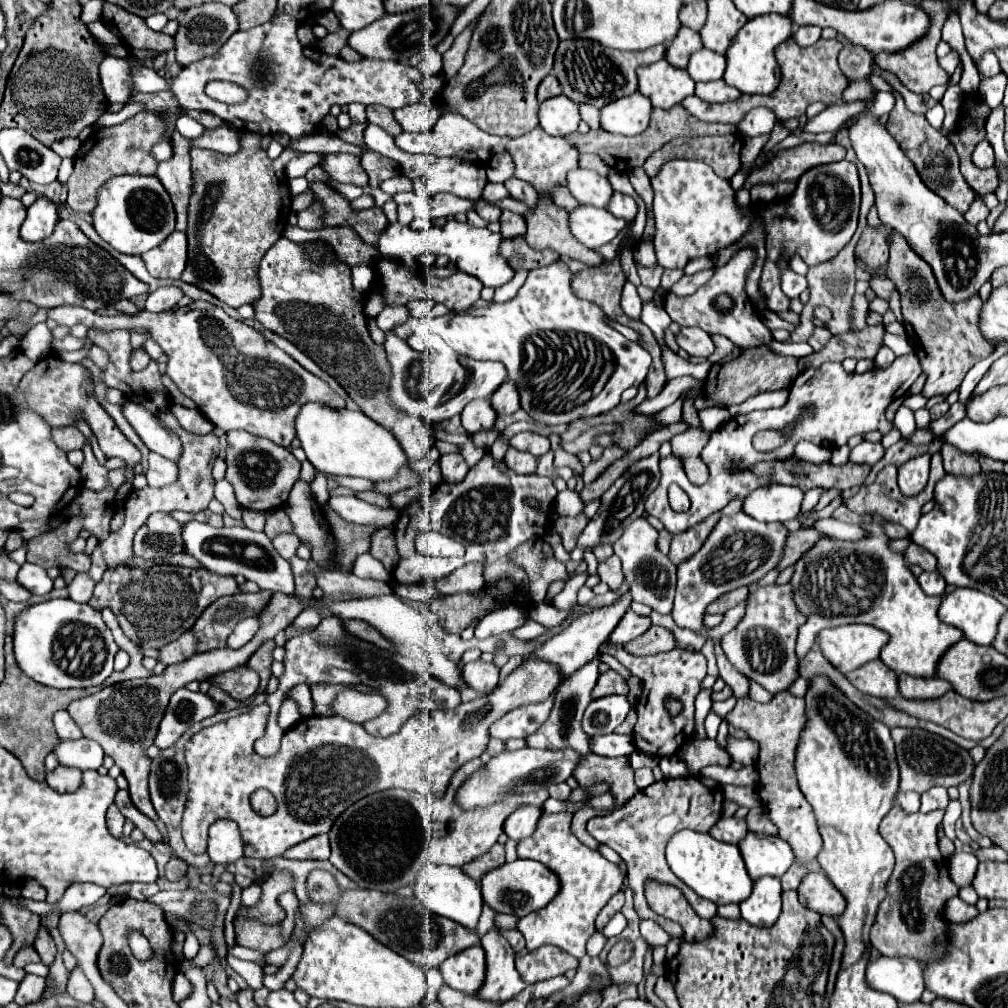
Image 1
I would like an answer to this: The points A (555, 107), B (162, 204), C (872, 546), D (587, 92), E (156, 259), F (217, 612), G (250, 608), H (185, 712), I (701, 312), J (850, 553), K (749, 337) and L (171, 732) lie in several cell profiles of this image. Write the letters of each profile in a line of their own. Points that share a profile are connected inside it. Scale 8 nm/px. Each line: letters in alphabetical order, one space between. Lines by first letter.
A
B
C J
D
E
F G
H L
I K

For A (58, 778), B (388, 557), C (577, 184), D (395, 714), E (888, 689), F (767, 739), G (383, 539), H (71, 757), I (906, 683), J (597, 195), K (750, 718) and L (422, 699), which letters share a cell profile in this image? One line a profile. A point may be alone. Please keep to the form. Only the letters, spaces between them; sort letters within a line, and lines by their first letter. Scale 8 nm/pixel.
A
B G
C J
D L
E
F K
H
I

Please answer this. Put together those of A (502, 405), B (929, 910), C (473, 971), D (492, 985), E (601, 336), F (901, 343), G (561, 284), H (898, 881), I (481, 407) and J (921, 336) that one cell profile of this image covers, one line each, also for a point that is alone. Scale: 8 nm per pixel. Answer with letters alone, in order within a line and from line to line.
A
B H
C
D
E G
F
I
J

